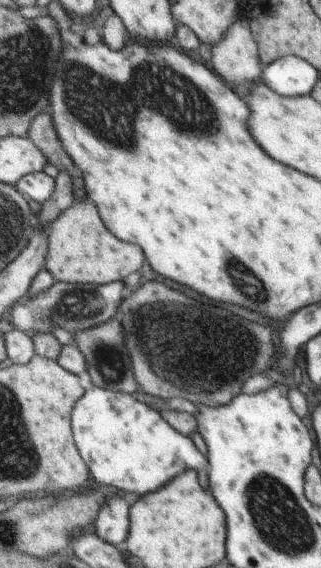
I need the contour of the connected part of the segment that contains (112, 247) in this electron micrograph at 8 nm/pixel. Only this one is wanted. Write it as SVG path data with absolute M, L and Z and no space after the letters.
M74 201L48 226L47 234L44 266L57 283L89 283L104 289L113 282L122 283L147 262L137 244L123 242L103 224L96 204L90 201Z

